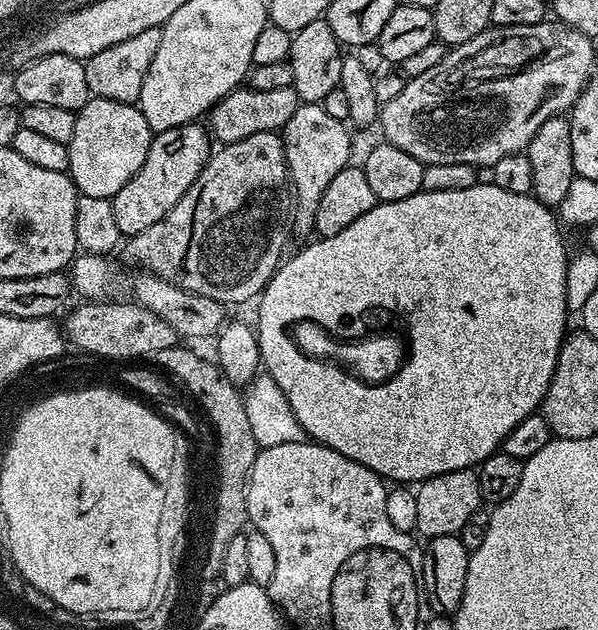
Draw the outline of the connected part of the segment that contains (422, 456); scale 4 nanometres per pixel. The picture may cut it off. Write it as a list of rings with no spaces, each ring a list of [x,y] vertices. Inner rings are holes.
[[[474,184],[469,190],[421,191],[397,202],[376,203],[369,214],[361,214],[361,218],[357,218],[357,222],[350,226],[345,226],[341,234],[312,239],[312,244],[305,245],[292,256],[290,253],[275,269],[270,282],[257,300],[257,335],[262,367],[266,375],[271,376],[277,386],[281,386],[297,422],[301,422],[304,433],[314,443],[337,450],[337,454],[345,454],[345,458],[353,458],[353,462],[361,462],[361,466],[369,466],[369,470],[373,470],[384,481],[415,486],[437,474],[475,468],[485,458],[500,451],[503,440],[509,430],[517,426],[517,422],[521,422],[526,416],[536,415],[549,390],[549,382],[557,366],[559,347],[569,332],[569,311],[566,304],[569,251],[563,245],[559,228],[561,229],[561,224],[556,213],[536,200],[534,195],[509,194],[509,190],[501,190],[501,186],[496,184]],[[302,320],[312,320],[313,323],[320,324],[333,339],[343,340],[339,348],[343,352],[348,351],[347,368],[299,352],[294,338],[287,333],[287,328]]]

